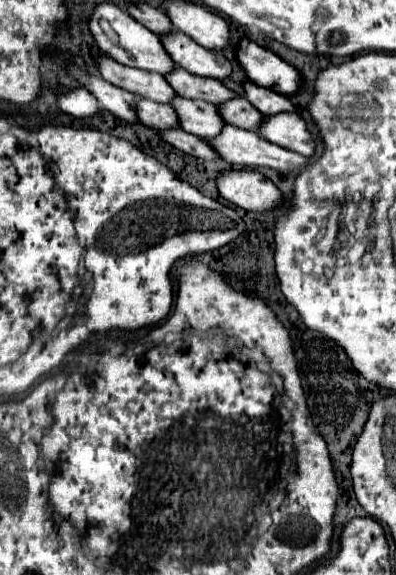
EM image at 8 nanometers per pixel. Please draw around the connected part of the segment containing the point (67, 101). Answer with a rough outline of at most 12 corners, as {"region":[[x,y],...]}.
{"region":[[73,89],[57,105],[73,117],[93,117],[103,109],[87,89]]}

